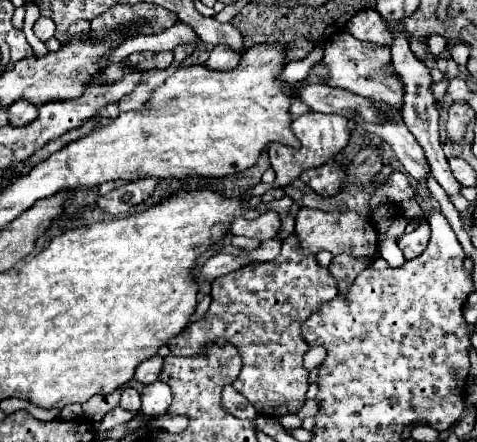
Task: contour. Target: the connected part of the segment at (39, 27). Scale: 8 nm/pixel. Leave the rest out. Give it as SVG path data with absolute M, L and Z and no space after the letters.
M41 16L41 18L35 22L33 32L35 32L35 36L37 36L41 42L45 42L47 38L51 38L51 36L55 34L55 22L53 22L51 18L47 18L47 16Z

